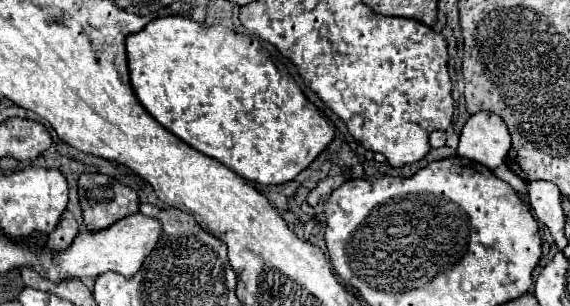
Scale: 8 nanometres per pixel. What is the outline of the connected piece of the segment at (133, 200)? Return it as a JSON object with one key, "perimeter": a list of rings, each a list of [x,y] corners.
{"perimeter":[[[84,173],[78,179],[78,195],[84,227],[90,231],[108,229],[140,207],[138,193],[132,187],[102,173]]]}

